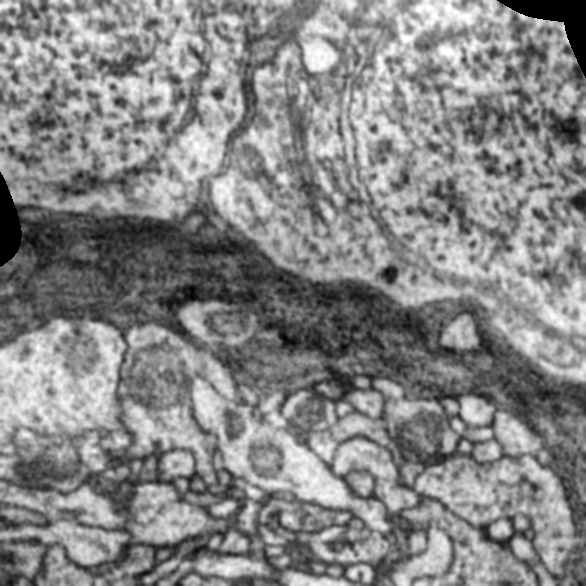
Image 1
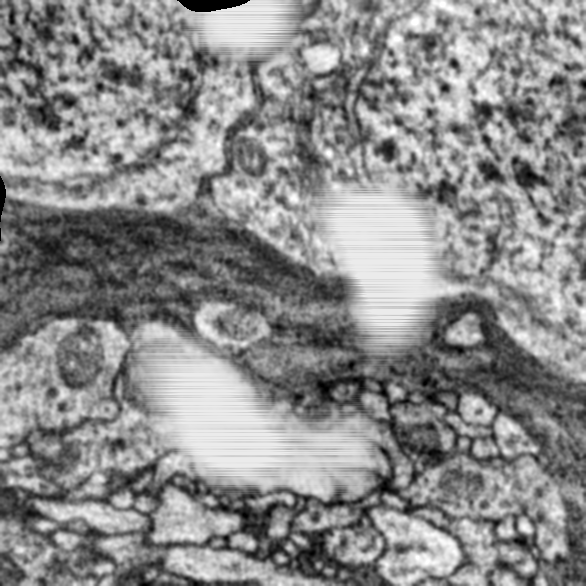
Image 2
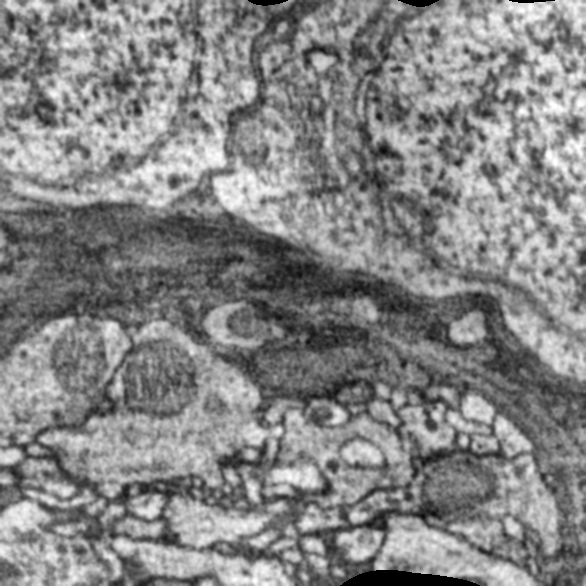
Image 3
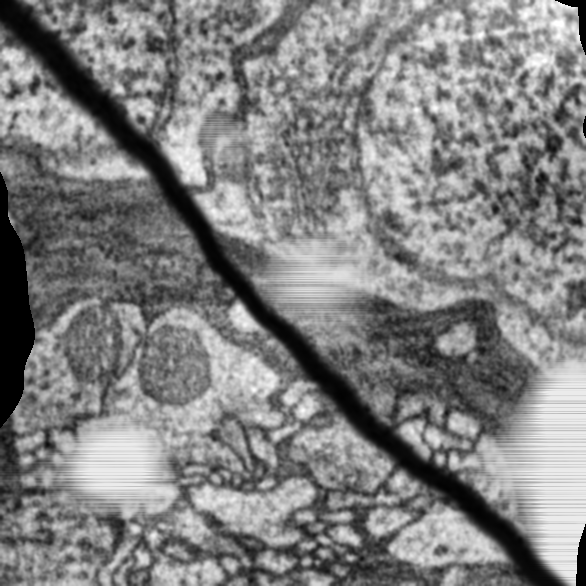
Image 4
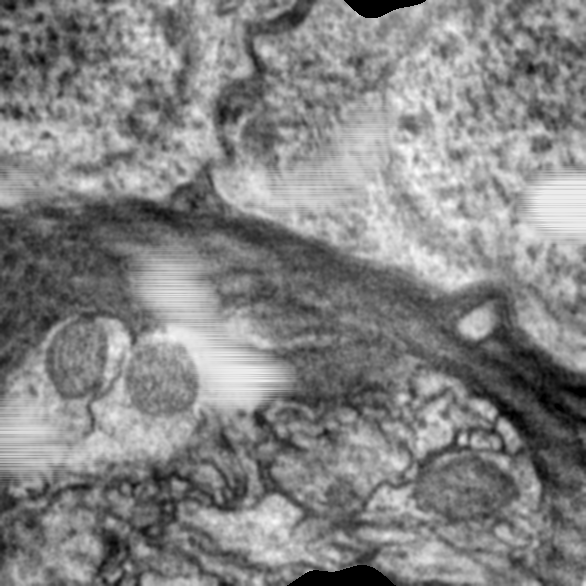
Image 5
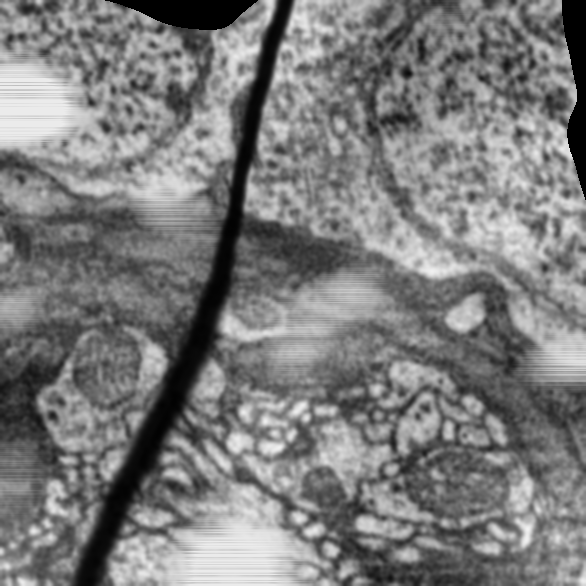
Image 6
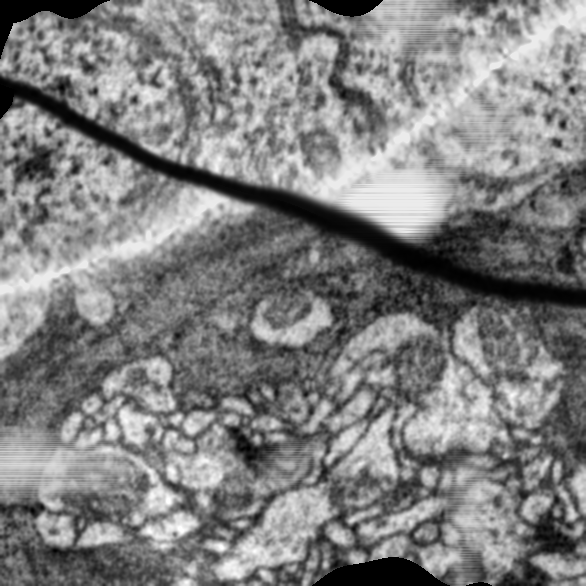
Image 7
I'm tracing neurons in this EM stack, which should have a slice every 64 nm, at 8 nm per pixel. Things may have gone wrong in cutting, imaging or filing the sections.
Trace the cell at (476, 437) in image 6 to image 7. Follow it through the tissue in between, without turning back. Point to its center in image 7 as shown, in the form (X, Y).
(86, 439)

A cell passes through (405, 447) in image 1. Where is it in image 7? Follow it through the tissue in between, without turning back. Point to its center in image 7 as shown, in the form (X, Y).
(141, 431)

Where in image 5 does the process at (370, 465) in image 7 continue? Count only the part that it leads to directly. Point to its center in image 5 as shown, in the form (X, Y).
(263, 534)

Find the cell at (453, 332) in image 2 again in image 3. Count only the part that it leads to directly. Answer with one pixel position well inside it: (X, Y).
(470, 329)

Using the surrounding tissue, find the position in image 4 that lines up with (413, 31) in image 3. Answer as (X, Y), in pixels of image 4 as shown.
(402, 42)

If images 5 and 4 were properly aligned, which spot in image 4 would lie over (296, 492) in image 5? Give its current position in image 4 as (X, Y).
(316, 473)

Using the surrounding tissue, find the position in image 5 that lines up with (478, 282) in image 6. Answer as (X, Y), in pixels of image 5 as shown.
(494, 287)

